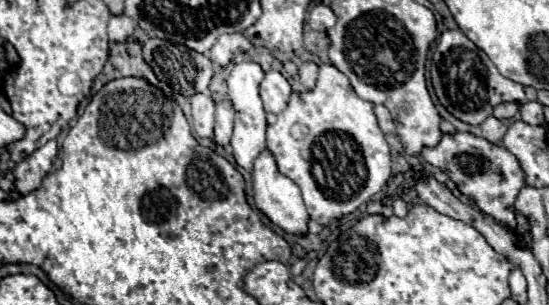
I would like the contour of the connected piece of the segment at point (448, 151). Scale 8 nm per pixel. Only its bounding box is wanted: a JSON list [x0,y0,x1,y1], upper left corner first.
[422,132,526,248]

